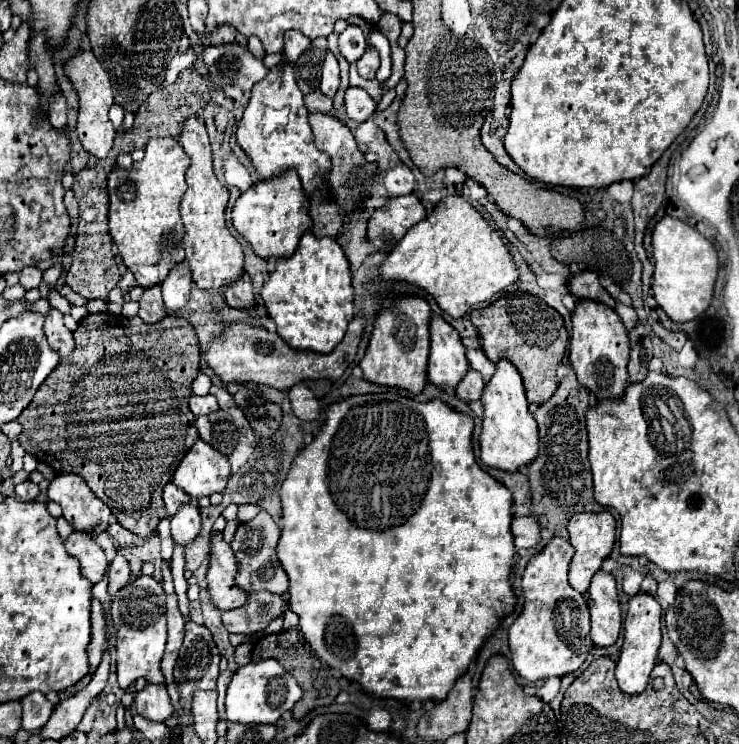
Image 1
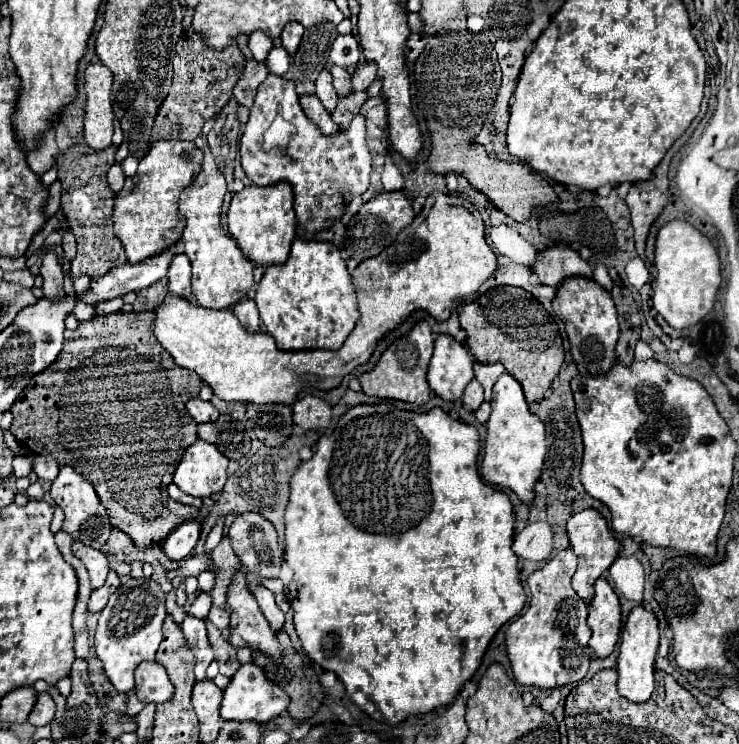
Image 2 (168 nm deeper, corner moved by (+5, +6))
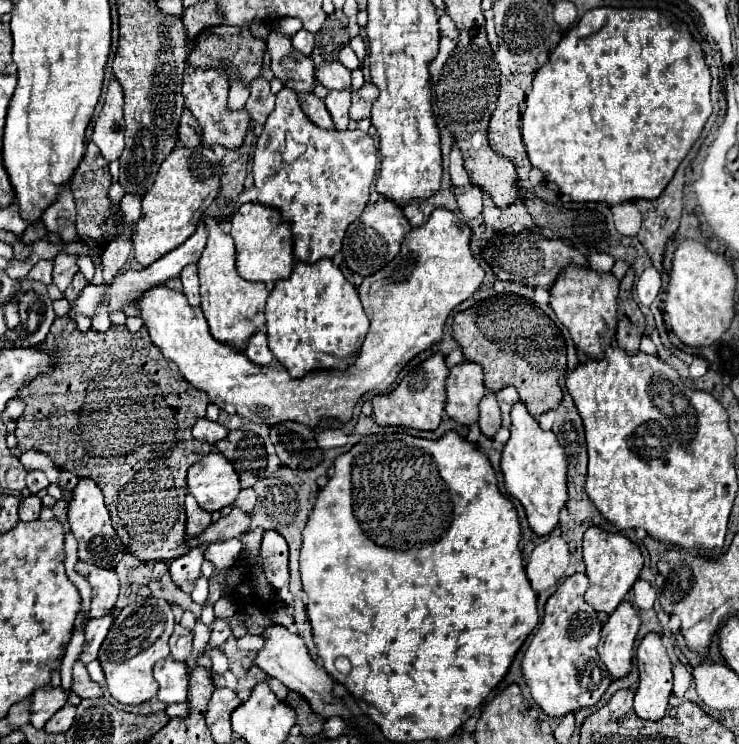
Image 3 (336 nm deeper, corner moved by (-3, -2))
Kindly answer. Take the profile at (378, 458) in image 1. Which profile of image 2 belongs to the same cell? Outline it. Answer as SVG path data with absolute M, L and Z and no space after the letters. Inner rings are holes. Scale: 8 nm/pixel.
M375 402L375 404L357 404L353 408L349 408L337 422L337 428L331 432L331 434L323 434L317 442L317 450L315 454L307 460L307 462L301 462L299 468L295 470L295 474L291 476L291 492L289 492L289 504L287 504L287 510L285 510L285 562L287 566L293 570L293 578L289 582L289 604L295 612L295 632L303 644L303 650L307 652L307 656L319 664L323 670L331 670L335 672L345 688L347 688L347 694L349 698L361 708L365 710L371 718L379 720L379 722L385 722L385 724L399 724L401 720L405 720L409 714L425 714L425 712L431 712L439 706L447 706L455 700L455 696L461 692L463 684L477 672L479 664L481 664L481 658L491 642L491 638L495 636L495 632L507 622L511 620L513 616L517 616L525 604L525 592L523 592L523 586L521 586L521 580L519 580L519 568L517 568L517 554L511 550L511 544L513 544L513 504L509 500L509 496L493 486L489 486L487 482L481 480L479 472L477 472L477 454L479 454L479 434L477 434L477 428L473 424L465 424L461 420L455 420L451 418L447 412L443 412L441 408L433 408L429 412L413 412L413 410L401 410L401 408L395 408L391 402Z

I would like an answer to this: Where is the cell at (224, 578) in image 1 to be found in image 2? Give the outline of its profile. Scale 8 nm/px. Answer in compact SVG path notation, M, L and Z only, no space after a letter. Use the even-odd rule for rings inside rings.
M241 570L233 572L233 578L227 586L225 610L231 616L229 640L235 648L247 646L263 650L263 654L271 656L275 662L281 658L281 648L275 640L275 632L259 610L255 596L249 592L245 572Z

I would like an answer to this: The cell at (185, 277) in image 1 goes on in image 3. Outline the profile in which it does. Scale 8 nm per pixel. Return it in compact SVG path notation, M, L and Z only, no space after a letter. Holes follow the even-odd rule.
M185 266L181 272L181 282L183 282L183 294L187 296L191 306L199 306L201 304L201 296L199 296L199 274L197 274L197 266Z

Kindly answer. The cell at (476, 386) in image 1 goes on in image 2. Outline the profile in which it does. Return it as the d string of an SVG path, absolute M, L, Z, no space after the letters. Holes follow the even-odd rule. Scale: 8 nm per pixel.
M473 378L473 380L467 384L461 400L463 400L463 404L465 404L469 410L477 410L479 404L483 402L483 386Z

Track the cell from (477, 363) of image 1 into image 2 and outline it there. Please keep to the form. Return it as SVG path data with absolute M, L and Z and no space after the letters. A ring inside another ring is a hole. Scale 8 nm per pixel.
M473 362L473 370L475 370L475 378L481 382L481 386L485 388L485 400L491 400L491 388L495 384L495 380L505 372L503 364L481 364L481 362Z

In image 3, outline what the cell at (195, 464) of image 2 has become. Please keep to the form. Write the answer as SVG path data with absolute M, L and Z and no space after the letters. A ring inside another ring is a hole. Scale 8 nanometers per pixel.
M211 452L189 468L187 490L203 510L217 512L235 504L241 484L231 462L223 454Z

